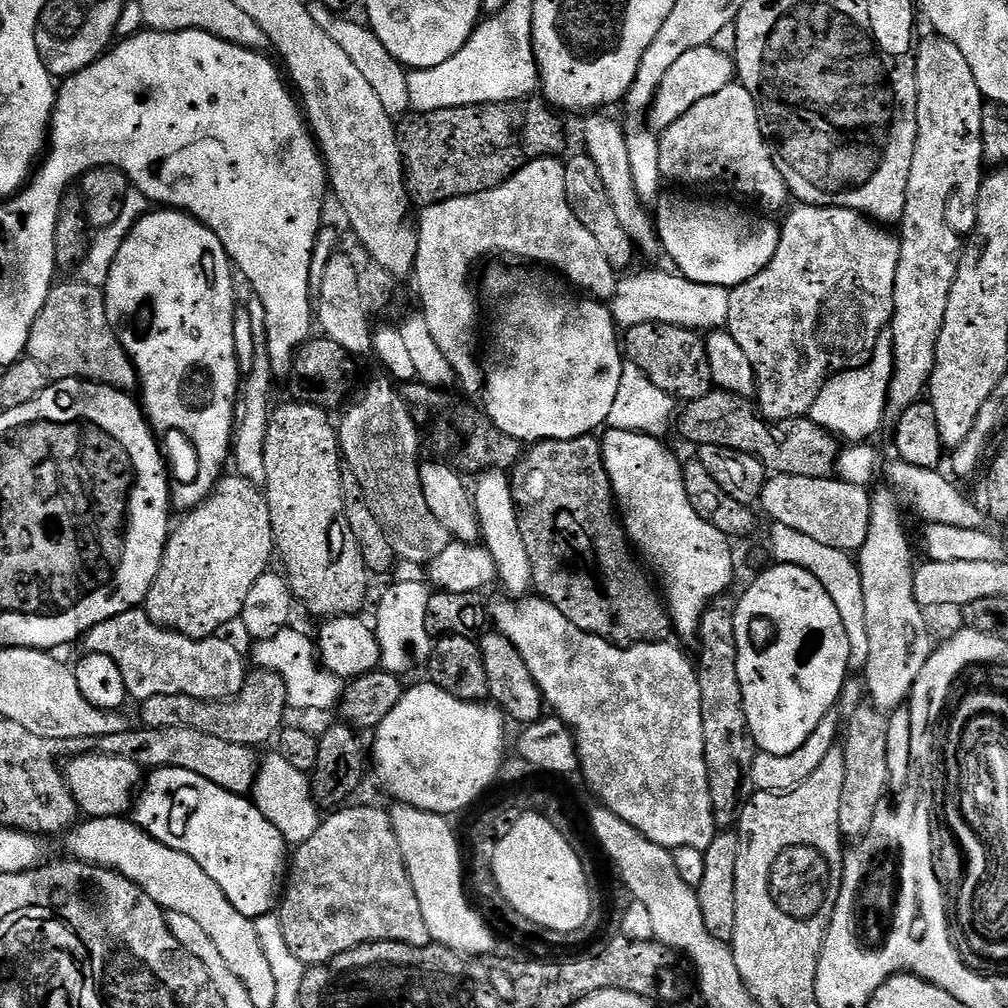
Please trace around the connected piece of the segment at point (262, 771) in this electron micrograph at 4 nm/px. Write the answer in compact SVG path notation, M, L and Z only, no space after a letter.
M272 750L268 757L259 761L256 769L256 785L253 786L251 799L257 810L282 834L284 843L289 846L305 844L318 830L322 819L321 809L312 798L312 782L309 773L298 770L278 750Z

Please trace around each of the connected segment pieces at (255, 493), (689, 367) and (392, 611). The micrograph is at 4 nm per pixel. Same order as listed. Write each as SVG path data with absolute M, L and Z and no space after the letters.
M238 474L225 475L203 504L197 504L185 516L188 517L177 528L175 525L171 529L162 566L142 608L159 628L169 628L192 640L204 640L217 635L221 631L219 628L226 627L231 620L239 617L246 594L250 594L250 586L254 586L254 582L269 571L271 564L268 563L274 560L276 552L276 539L272 533L268 499L257 485L243 480Z
M639 324L627 329L622 336L625 357L658 390L680 402L691 402L713 391L710 362L704 345L705 337L699 331L669 324Z
M406 580L404 582L398 582L392 585L380 598L378 602L378 608L376 610L376 620L374 619L374 631L376 633L376 640L379 642L379 650L380 650L380 665L381 669L385 672L394 673L399 676L406 676L406 673L416 669L418 666L420 668L425 667L428 663L429 656L432 653L432 645L434 643L434 638L426 626L426 609L429 605L429 598L431 596L429 587L425 585L423 581L414 582L412 580Z

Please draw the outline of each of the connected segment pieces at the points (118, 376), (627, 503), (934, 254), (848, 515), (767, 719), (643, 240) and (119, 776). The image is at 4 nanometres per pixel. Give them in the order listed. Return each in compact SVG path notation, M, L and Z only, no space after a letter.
M79 282L57 283L53 287L30 330L26 356L38 362L53 381L92 380L126 393L131 393L138 384L132 358L120 344L113 321L106 314L103 291Z
M608 428L604 434L600 455L610 478L614 503L624 526L624 534L650 572L652 567L651 575L662 593L668 614L672 617L675 635L680 635L684 640L695 641L704 611L712 601L721 599L727 593L724 591L732 584L732 548L728 545L731 544L729 537L708 525L693 510L684 486L682 464L676 461L675 454L663 444L663 439L648 436L645 432L617 428Z
M921 35L914 48L916 145L906 186L904 215L898 221L900 261L890 325L894 370L888 387L887 410L892 418L899 418L925 395L936 361L936 342L946 316L946 302L966 248L948 221L948 203L955 192L968 197L979 192L980 168L985 167L982 146L985 98L978 90L978 82L974 82L966 58L962 58L962 50L945 36L931 35Z
M773 475L765 483L759 503L764 504L777 525L849 554L859 553L870 530L872 498L869 489L847 484L839 478Z
M777 563L775 566L765 567L755 578L756 581L741 594L740 600L735 601L736 617L734 618L734 634L736 635L736 666L738 668L738 682L742 686L742 702L746 710L746 722L748 723L748 733L757 749L762 752L769 752L775 756L782 754L794 754L818 730L818 722L826 718L833 711L832 707L836 704L836 699L840 696L840 691L844 688L844 679L850 676L848 671L848 661L850 659L850 645L846 634L846 629L842 624L842 617L838 614L834 602L831 601L829 594L822 588L812 573L798 565L786 565Z
M606 114L587 115L582 126L582 138L586 144L586 154L591 157L601 175L602 186L606 189L606 194L610 204L614 206L614 214L618 217L623 230L631 238L633 247L641 254L654 260L660 258L663 248L660 242L660 235L656 230L655 221L651 213L646 212L644 202L637 194L634 186L633 171L630 170L630 158L628 141L625 129L614 120L604 116Z
M85 752L71 757L63 765L64 780L77 809L85 817L97 820L111 816L123 817L133 807L134 797L142 784L141 765L128 756L110 756L103 752Z

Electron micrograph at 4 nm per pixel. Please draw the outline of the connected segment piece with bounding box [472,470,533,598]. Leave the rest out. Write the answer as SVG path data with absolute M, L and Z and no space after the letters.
M504 470L479 473L480 480L474 484L472 502L476 505L476 516L480 519L480 535L483 547L488 549L490 558L496 563L498 584L505 588L512 598L524 598L533 587L532 567L526 554L526 542L522 542L522 530L516 517L516 502L512 495L512 480Z

